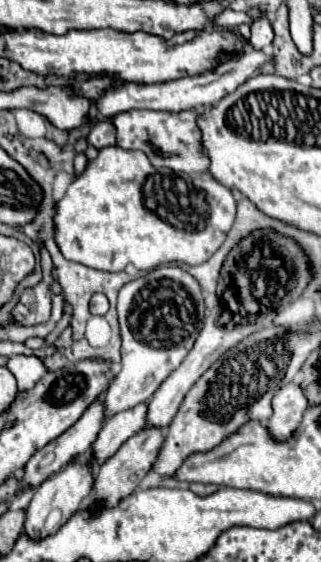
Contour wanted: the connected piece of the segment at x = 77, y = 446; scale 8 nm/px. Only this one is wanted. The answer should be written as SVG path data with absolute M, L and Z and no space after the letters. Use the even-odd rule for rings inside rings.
M98 398L98 400L94 400L94 402L86 408L86 412L80 416L80 420L78 420L76 424L72 424L64 434L60 434L56 440L52 440L50 444L46 444L42 450L38 450L38 452L30 458L30 462L28 462L26 468L24 468L22 482L26 482L26 484L30 484L32 488L36 488L36 486L40 486L50 474L54 474L54 472L58 472L62 466L66 466L70 460L74 460L76 456L84 456L84 454L92 448L98 432L100 432L102 426L104 426L104 420L106 420L106 408L104 408L102 398Z

